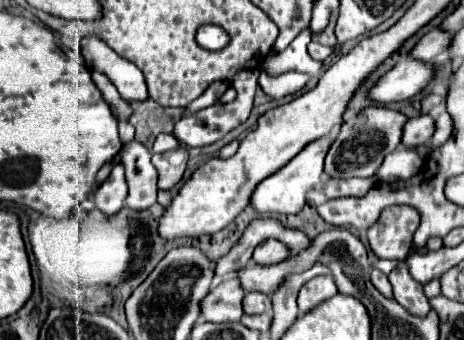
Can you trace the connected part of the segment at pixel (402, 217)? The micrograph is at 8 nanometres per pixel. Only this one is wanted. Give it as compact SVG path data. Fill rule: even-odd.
M392 206L382 212L378 222L368 230L368 246L378 258L404 260L412 248L412 234L418 228L418 212L408 206Z

